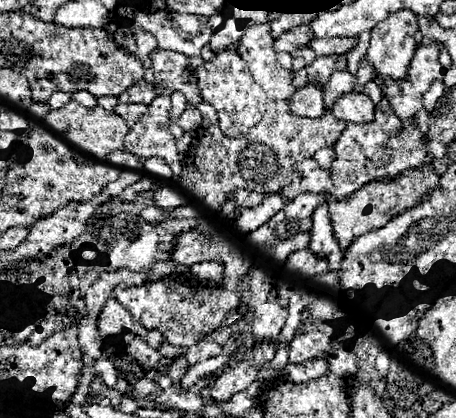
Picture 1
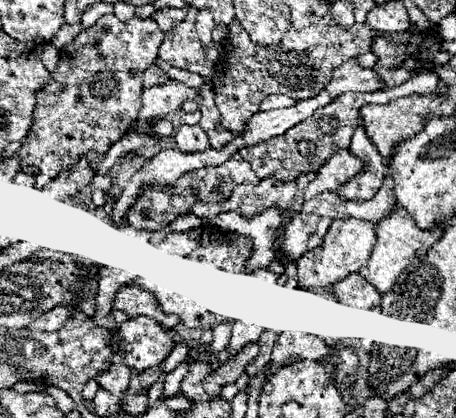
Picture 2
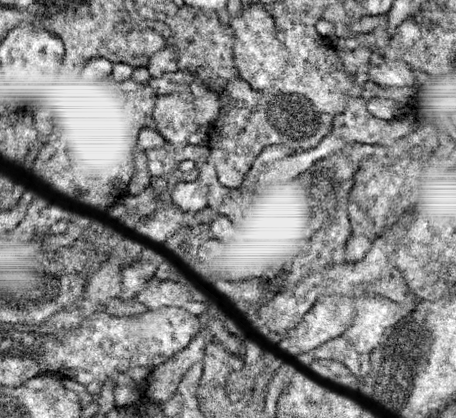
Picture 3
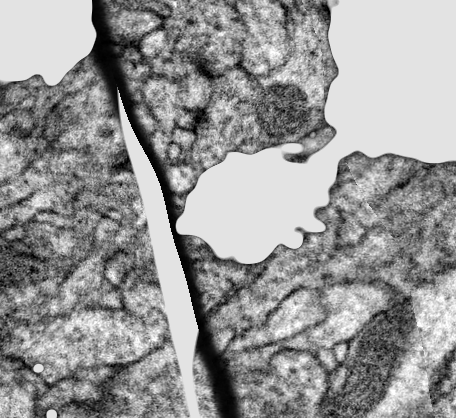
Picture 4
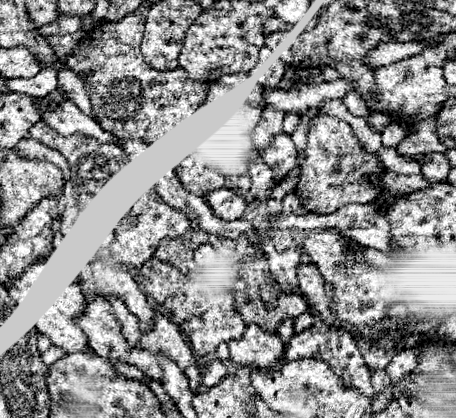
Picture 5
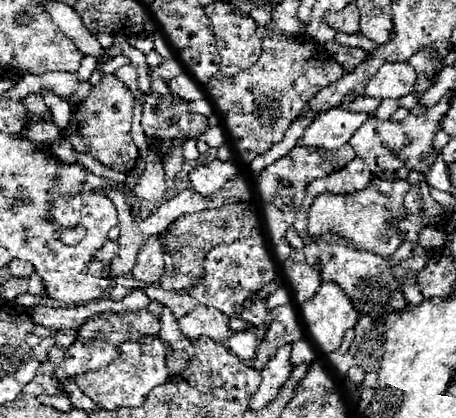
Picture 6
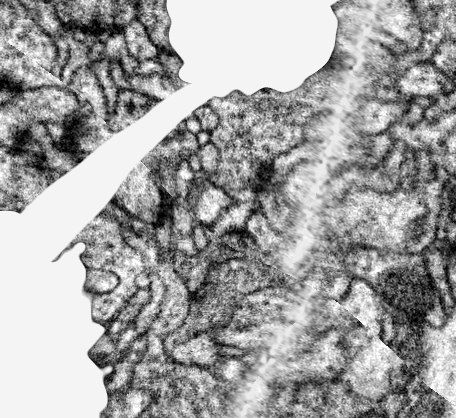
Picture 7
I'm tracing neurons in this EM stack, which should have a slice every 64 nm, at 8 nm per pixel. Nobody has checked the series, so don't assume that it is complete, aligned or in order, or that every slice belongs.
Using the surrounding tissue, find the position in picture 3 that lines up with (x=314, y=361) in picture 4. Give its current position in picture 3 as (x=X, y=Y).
(x=344, y=370)

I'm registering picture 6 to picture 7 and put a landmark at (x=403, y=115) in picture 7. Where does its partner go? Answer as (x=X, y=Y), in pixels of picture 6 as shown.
(x=369, y=121)

